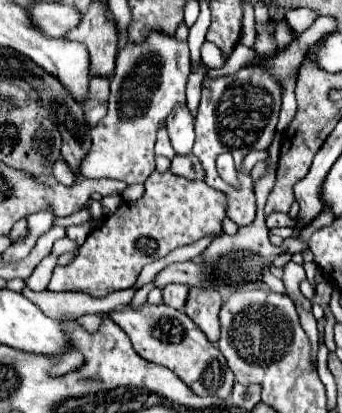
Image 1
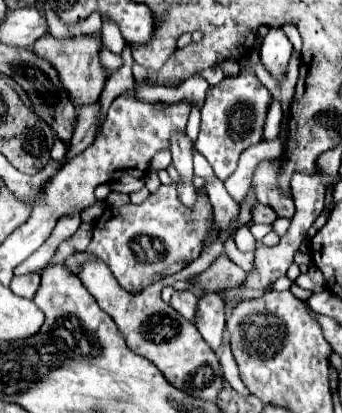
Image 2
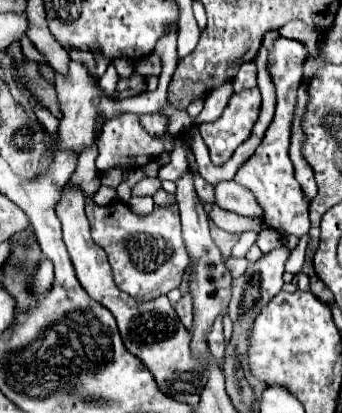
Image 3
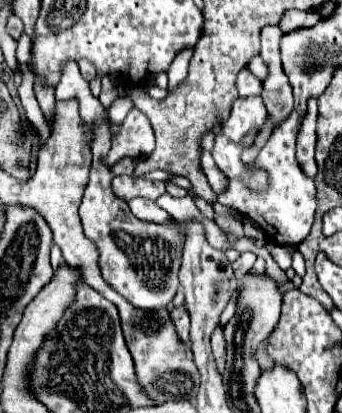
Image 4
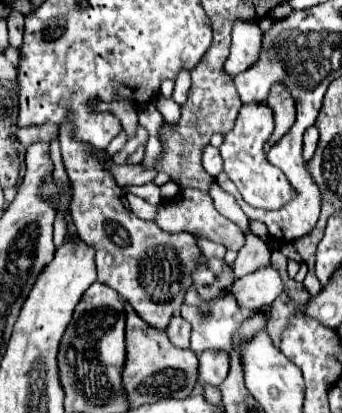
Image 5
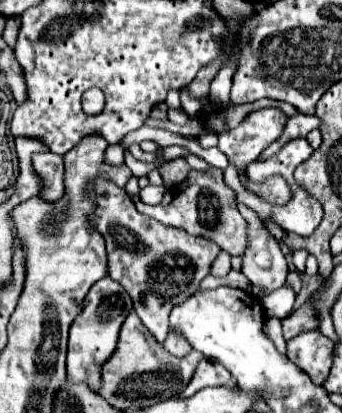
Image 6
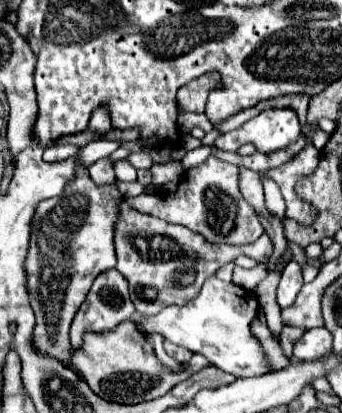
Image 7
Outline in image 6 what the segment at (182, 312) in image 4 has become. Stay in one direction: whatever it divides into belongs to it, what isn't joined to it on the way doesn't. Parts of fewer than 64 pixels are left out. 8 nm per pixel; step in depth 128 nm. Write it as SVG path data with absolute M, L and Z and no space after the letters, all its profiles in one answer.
M170 330L168 338L164 340L164 348L170 350L174 356L184 356L184 350L190 350L190 344L184 340L184 336L180 336L180 332Z

